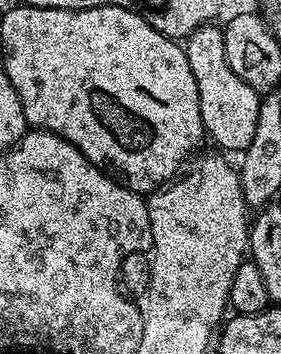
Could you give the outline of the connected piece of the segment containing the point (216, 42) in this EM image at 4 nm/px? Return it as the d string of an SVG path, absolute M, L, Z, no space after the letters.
M207 25L196 29L191 33L189 39L185 40L184 50L188 57L188 65L192 65L192 77L196 77L196 89L200 97L200 117L205 134L210 135L219 143L221 150L226 153L237 151L243 153L248 150L252 144L252 137L256 134L257 113L260 110L259 92L252 89L252 85L244 85L236 73L228 65L228 53L224 53L224 37L222 36L223 28L218 25Z

